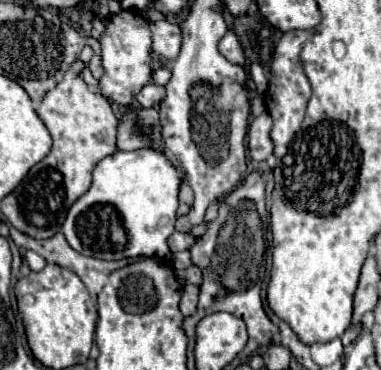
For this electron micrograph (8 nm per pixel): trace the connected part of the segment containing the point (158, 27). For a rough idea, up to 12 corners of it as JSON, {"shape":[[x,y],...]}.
{"shape":[[152,22],[152,50],[162,66],[180,52],[180,26]]}

